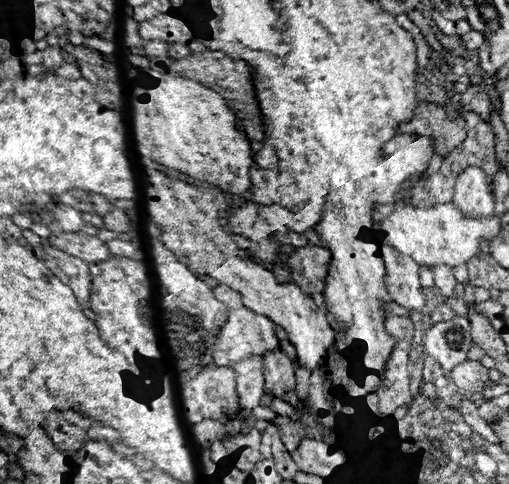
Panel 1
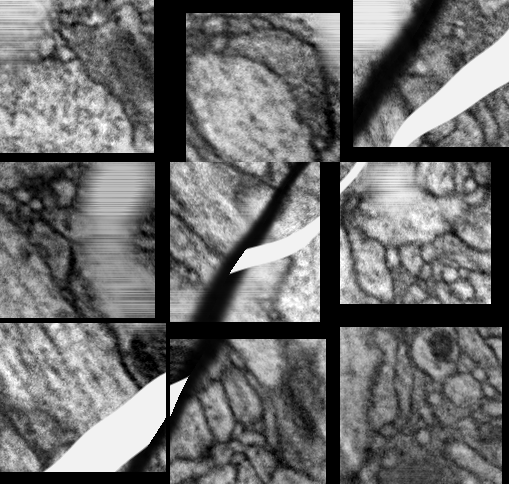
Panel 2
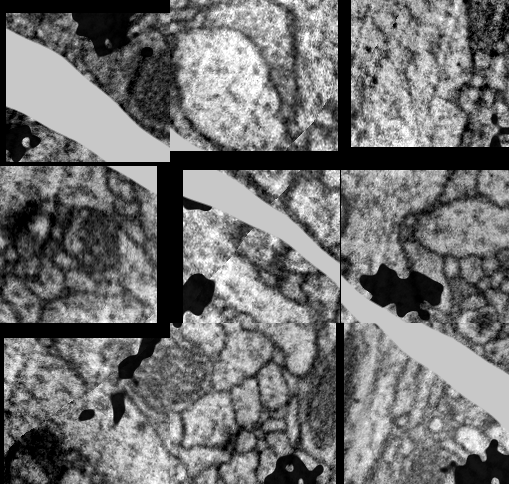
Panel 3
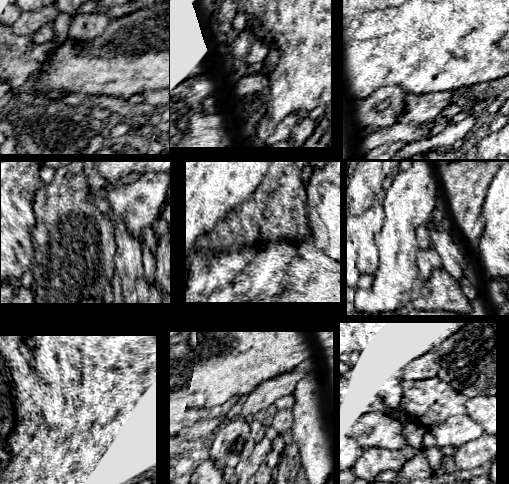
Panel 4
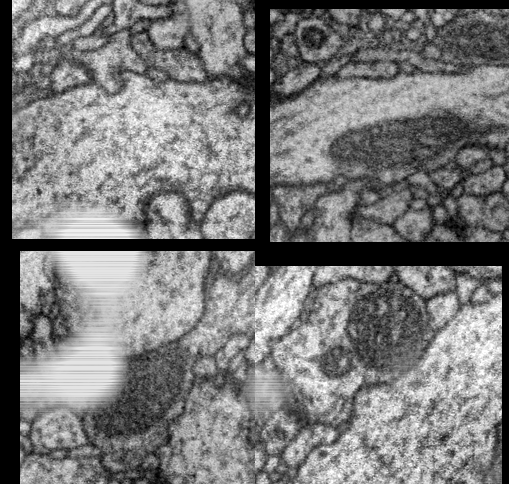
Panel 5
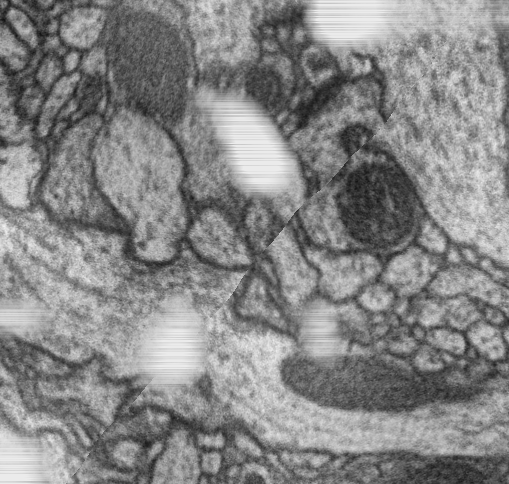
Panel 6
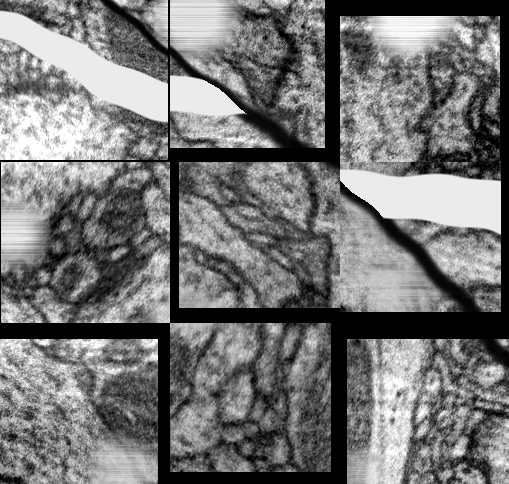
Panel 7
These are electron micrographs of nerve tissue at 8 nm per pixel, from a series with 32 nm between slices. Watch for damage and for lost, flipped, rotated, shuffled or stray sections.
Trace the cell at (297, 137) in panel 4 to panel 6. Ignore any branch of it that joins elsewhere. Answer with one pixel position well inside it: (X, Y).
(203, 96)

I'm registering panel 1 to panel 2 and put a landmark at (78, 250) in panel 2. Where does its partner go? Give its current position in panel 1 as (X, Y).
(96, 272)

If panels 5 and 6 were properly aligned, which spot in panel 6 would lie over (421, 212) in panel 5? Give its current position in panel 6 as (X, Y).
(384, 311)

